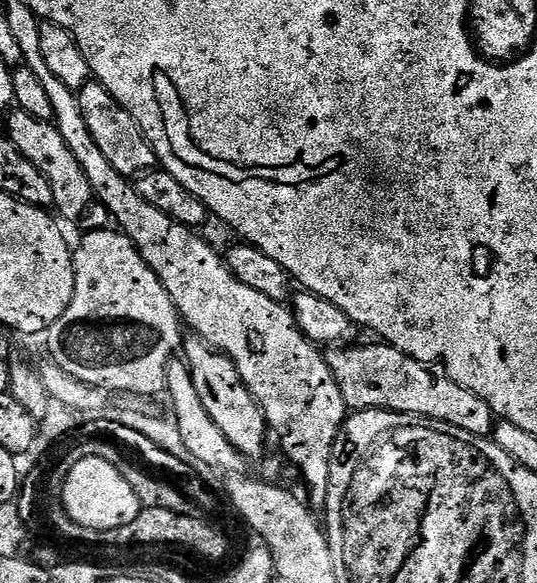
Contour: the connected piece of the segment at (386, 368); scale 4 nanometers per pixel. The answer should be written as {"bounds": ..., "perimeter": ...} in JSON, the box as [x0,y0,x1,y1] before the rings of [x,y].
{"bounds":[324,344,496,438],"perimeter":[[[338,344],[327,349],[324,354],[330,372],[351,411],[391,410],[401,414],[415,414],[464,428],[468,433],[481,438],[491,437],[496,415],[487,402],[480,400],[480,396],[468,392],[468,388],[456,384],[445,373],[435,372],[427,363],[417,362],[394,346],[358,345]]]}

